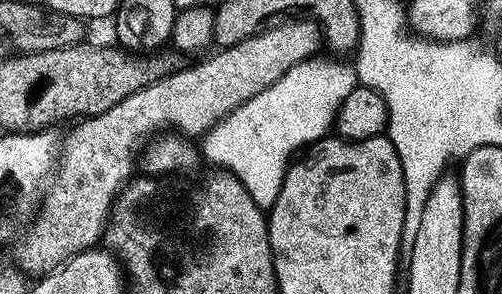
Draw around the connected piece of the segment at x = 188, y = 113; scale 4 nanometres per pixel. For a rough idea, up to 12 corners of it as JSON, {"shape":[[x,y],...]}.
{"shape":[[312,18],[178,67],[59,148],[20,271],[104,237],[145,136],[204,137],[323,48]]}

